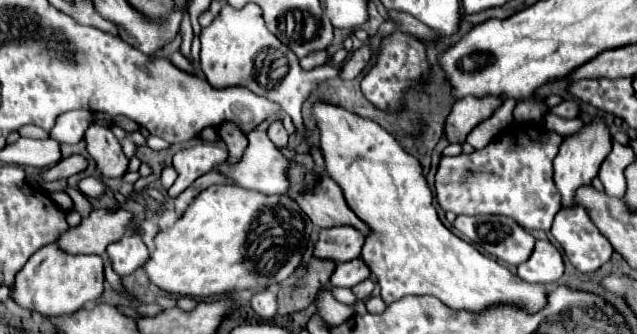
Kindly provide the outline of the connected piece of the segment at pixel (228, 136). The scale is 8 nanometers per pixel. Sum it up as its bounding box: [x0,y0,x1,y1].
[215,121,247,163]

